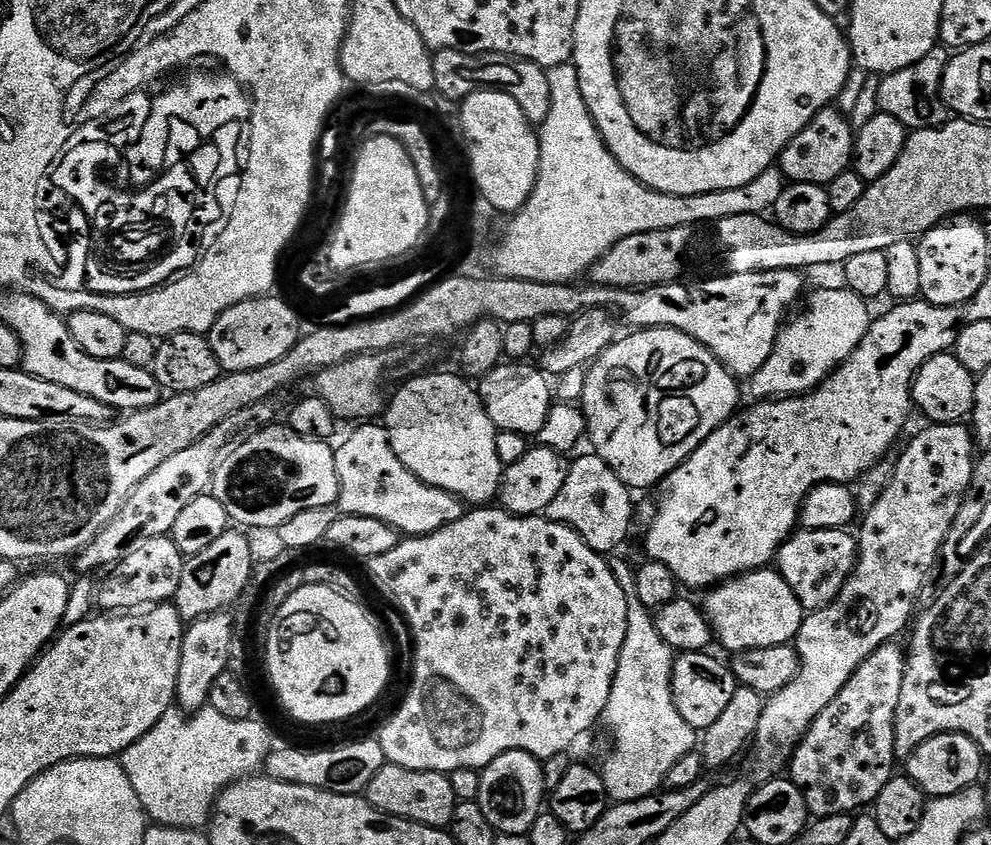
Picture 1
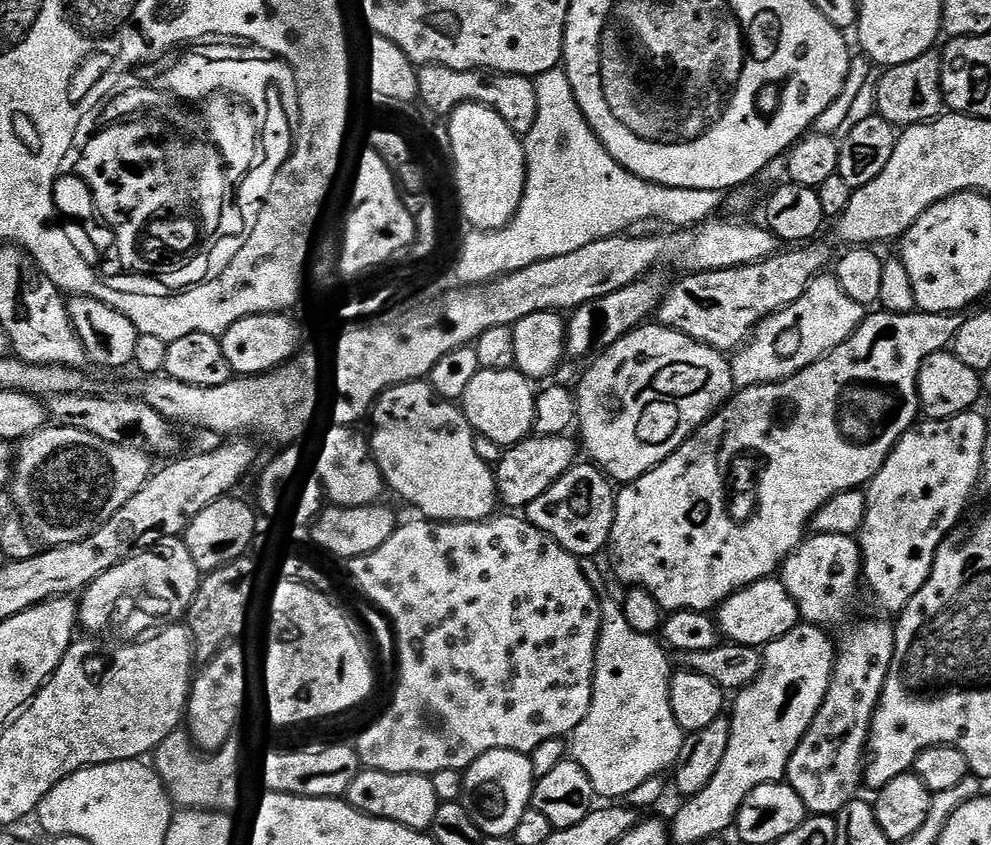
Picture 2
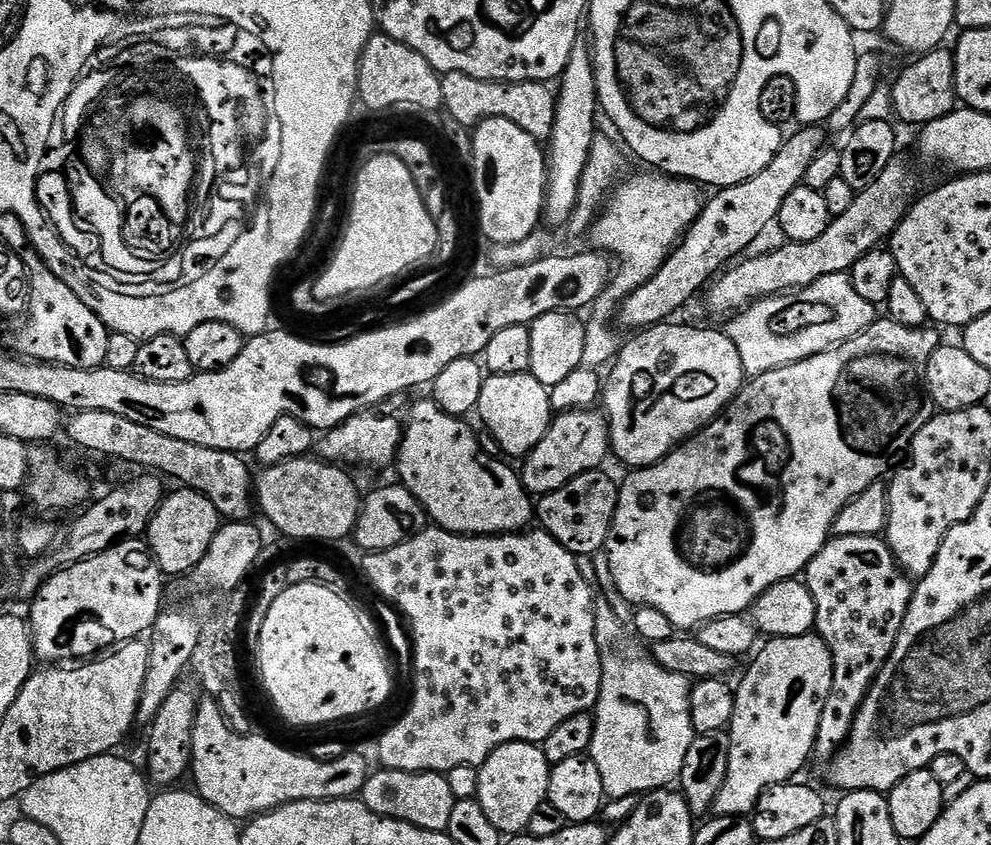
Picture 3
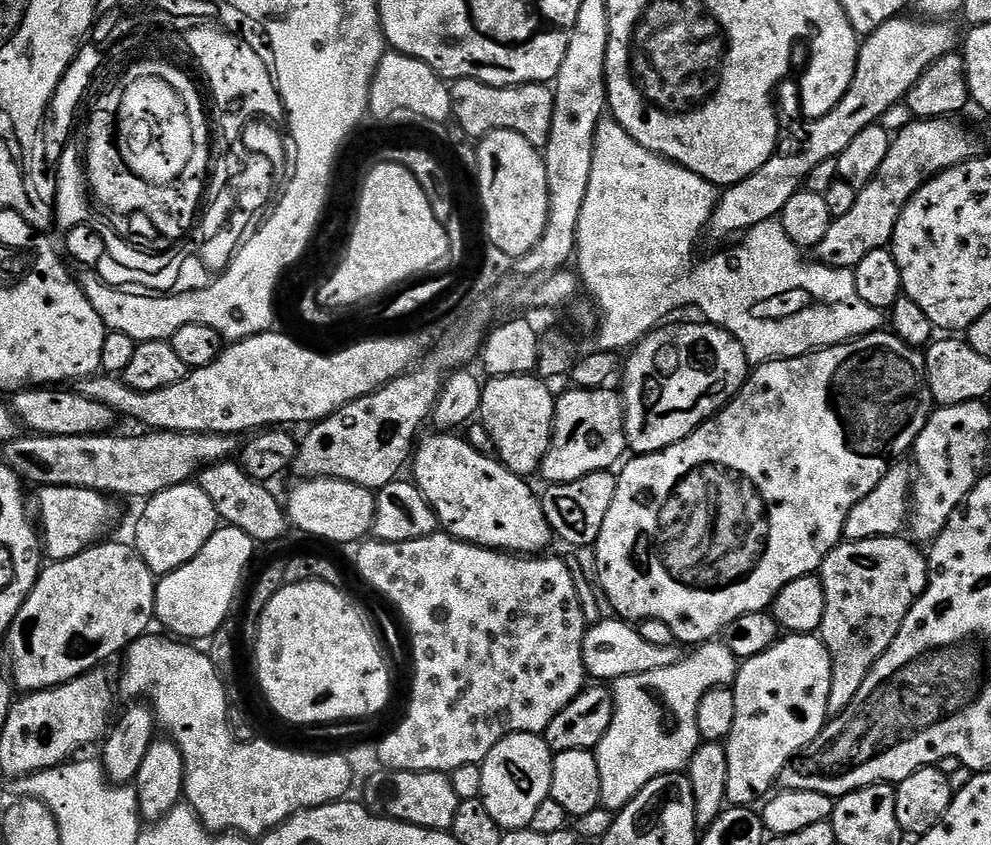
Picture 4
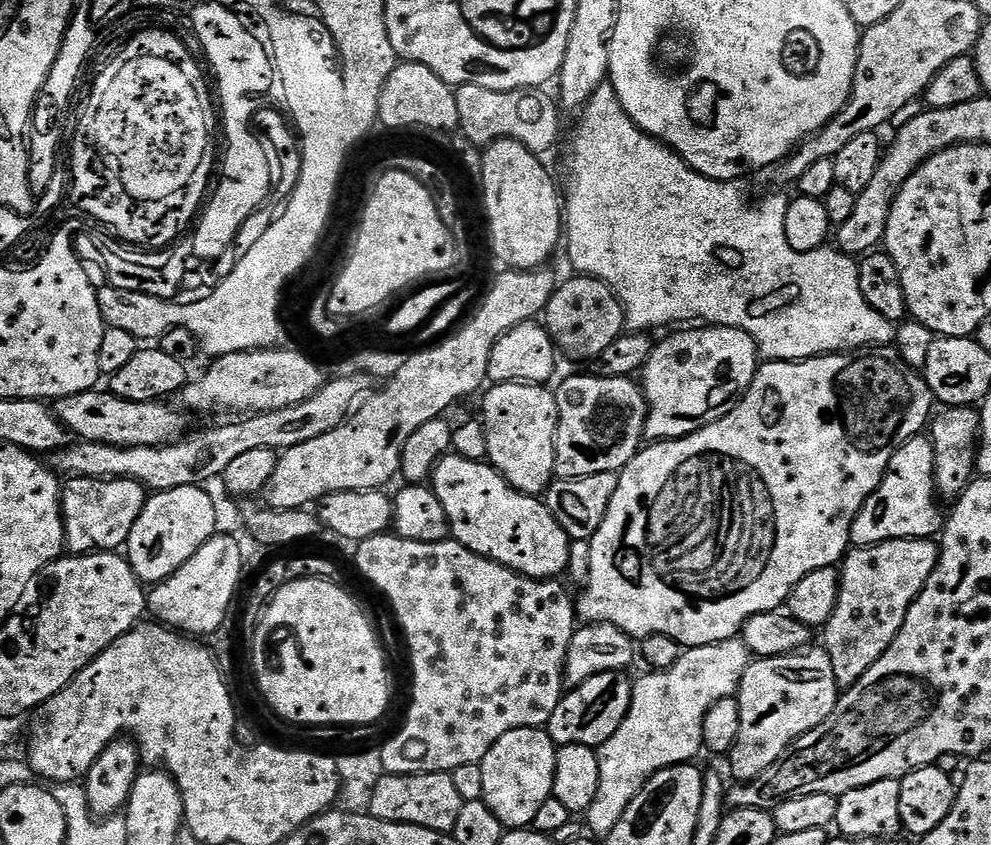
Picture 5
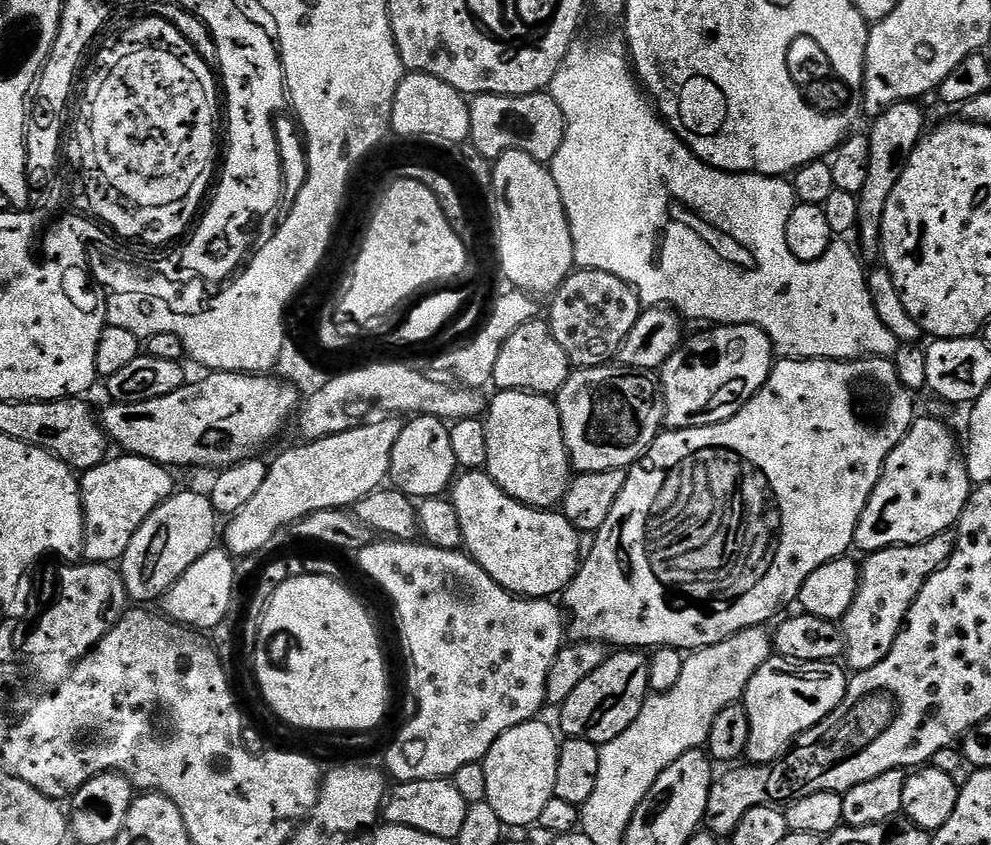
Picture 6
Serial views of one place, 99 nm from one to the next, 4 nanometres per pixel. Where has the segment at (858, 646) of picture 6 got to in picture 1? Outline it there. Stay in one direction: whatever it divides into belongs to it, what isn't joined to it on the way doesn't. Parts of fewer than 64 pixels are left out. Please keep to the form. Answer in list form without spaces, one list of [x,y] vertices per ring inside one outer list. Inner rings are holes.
[[[797,530],[788,537],[778,553],[780,577],[794,590],[798,602],[808,612],[817,612],[836,601],[844,583],[856,568],[858,540],[851,531],[838,530]],[[883,644],[854,670],[850,682],[842,686],[834,702],[813,718],[808,733],[790,757],[790,779],[798,786],[813,817],[859,813],[875,804],[878,794],[882,794],[882,786],[892,780],[892,767],[898,763],[894,722],[898,698],[902,698],[906,659],[905,649],[898,645]]]

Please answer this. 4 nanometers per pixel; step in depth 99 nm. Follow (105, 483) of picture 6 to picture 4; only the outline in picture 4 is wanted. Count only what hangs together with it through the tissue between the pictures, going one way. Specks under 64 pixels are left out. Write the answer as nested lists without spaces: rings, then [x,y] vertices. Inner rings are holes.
[[[45,484],[37,492],[40,492],[36,496],[36,508],[40,511],[38,531],[42,537],[45,557],[52,562],[74,558],[93,547],[116,516],[113,497],[98,490]]]

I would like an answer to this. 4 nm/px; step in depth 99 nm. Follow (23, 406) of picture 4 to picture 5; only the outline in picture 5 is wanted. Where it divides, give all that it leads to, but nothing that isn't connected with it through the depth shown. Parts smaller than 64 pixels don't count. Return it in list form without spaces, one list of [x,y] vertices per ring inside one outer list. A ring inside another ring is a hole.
[[[93,390],[67,396],[61,400],[55,401],[54,411],[57,420],[68,429],[73,437],[90,444],[109,444],[119,448],[133,448],[134,446],[162,446],[170,444],[180,439],[189,431],[189,417],[183,411],[175,412],[168,402],[130,402],[114,395],[110,390]]]

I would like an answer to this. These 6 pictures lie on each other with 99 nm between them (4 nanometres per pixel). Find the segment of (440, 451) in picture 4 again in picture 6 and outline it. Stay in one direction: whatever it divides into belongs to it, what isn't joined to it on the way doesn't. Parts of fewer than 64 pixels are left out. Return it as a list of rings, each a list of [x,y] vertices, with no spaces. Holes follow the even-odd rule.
[[[465,471],[457,475],[451,489],[450,499],[458,510],[458,522],[462,522],[464,548],[491,580],[498,582],[513,596],[525,598],[552,598],[563,593],[580,571],[582,557],[578,550],[580,533],[563,514],[556,510],[531,508],[506,494],[489,478],[487,471]]]

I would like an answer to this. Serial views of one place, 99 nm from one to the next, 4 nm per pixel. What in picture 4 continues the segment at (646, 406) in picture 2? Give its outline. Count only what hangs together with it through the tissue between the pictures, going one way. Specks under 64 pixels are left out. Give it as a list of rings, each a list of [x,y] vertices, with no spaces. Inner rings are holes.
[[[680,324],[677,328],[661,326],[648,333],[631,349],[628,365],[623,365],[624,425],[628,447],[633,453],[657,452],[674,442],[684,440],[695,428],[711,420],[740,393],[750,375],[750,365],[744,348],[725,330],[714,324]]]

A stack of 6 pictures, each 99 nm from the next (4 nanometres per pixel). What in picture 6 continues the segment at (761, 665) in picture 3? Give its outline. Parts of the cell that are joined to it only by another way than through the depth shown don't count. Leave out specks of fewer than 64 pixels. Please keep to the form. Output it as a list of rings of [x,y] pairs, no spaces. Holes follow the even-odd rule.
[[[776,654],[756,671],[746,686],[742,703],[750,718],[747,759],[754,764],[779,760],[806,730],[818,726],[840,703],[848,689],[849,673],[831,660],[785,660]]]

